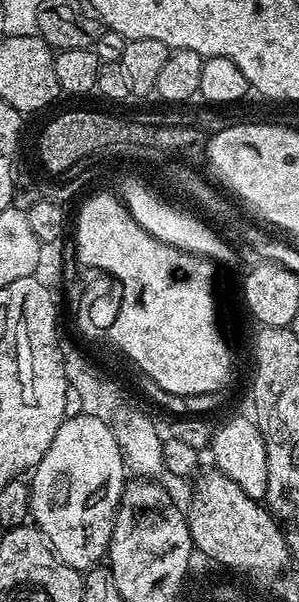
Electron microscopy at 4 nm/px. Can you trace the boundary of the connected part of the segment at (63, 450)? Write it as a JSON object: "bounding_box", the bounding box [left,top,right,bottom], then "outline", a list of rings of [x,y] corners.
{"bounding_box":[29,412,127,572],"outline":[[[80,412],[74,415],[74,418],[73,415],[66,417],[59,432],[55,432],[55,440],[51,440],[51,448],[47,448],[43,460],[32,471],[29,513],[61,562],[76,570],[88,572],[108,555],[113,517],[117,515],[117,505],[121,503],[121,494],[125,491],[127,471],[119,452],[119,444],[113,435],[113,426],[95,416]]]}

